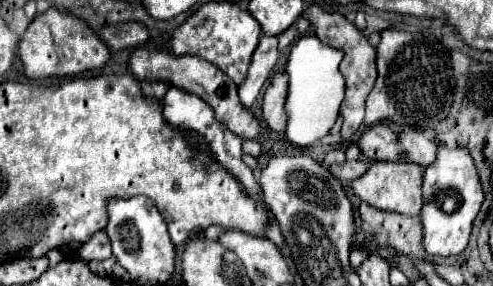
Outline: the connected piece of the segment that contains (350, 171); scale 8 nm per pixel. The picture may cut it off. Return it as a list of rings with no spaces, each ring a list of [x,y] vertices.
[[[347,160],[347,162],[343,162],[343,164],[331,164],[329,170],[331,170],[331,174],[335,174],[341,182],[349,182],[349,180],[359,178],[359,176],[367,170],[367,164],[363,164],[363,162],[359,162],[359,160],[353,160],[353,162]]]

